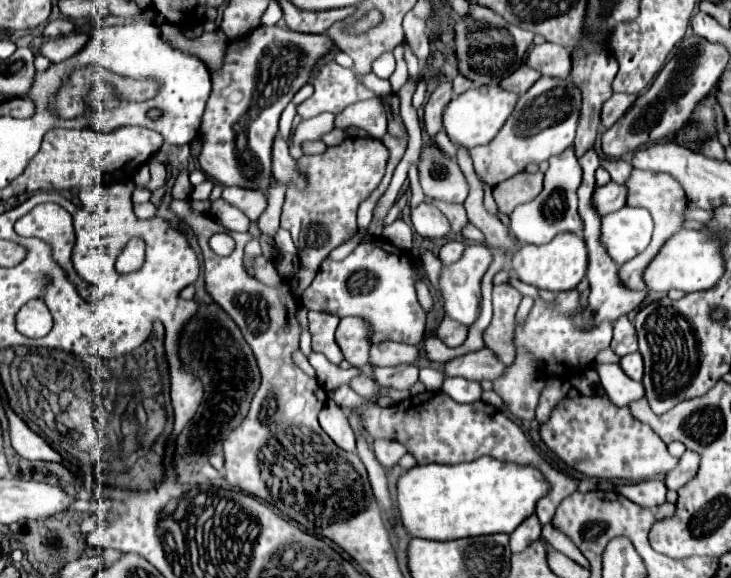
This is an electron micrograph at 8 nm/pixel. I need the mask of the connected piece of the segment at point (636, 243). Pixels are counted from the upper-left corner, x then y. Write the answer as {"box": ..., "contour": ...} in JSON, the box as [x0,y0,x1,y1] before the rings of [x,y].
{"box":[602,206,652,264],"contour":[[[624,206],[618,212],[602,216],[602,242],[608,254],[624,264],[638,256],[652,238],[652,216],[644,208]]]}

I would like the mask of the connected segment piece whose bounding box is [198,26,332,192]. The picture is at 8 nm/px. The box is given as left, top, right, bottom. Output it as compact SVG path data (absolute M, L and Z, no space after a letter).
M280 26L258 28L252 34L228 44L224 66L218 74L212 74L212 94L200 126L204 148L198 162L210 178L214 178L220 186L238 186L246 190L266 192L268 186L272 186L272 142L278 136L280 114L292 96L310 80L316 60L328 54L330 46L332 42L326 34L302 34Z

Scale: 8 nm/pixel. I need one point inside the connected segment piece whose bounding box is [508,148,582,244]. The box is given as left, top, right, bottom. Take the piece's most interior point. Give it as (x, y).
(553, 211)

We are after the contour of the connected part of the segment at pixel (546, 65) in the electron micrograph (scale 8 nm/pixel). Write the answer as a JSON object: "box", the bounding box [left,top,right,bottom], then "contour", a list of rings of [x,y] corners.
{"box":[526,42,572,78],"contour":[[[544,42],[540,46],[534,46],[528,54],[526,64],[544,76],[556,76],[556,78],[568,78],[570,76],[570,66],[572,66],[572,54],[570,50]]]}

